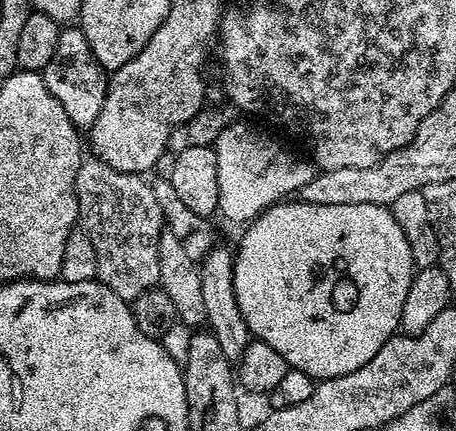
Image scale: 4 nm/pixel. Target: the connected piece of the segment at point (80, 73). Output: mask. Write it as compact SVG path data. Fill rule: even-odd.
M62 28L59 44L55 47L55 56L51 58L51 63L47 63L43 76L47 91L51 91L51 95L59 99L63 111L67 111L67 119L71 119L71 123L76 125L78 130L88 130L103 109L105 93L109 90L109 77L107 70L95 59L91 43L87 43L81 28Z

